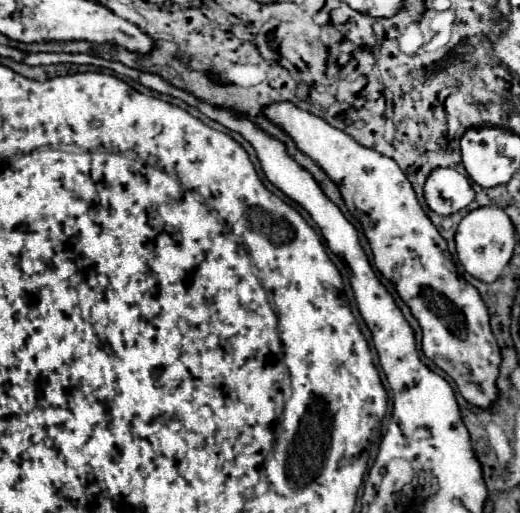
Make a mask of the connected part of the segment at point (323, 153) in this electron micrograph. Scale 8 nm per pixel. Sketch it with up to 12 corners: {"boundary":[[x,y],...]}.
{"boundary":[[287,100],[263,114],[337,184],[423,354],[481,408],[501,356],[397,162]]}

